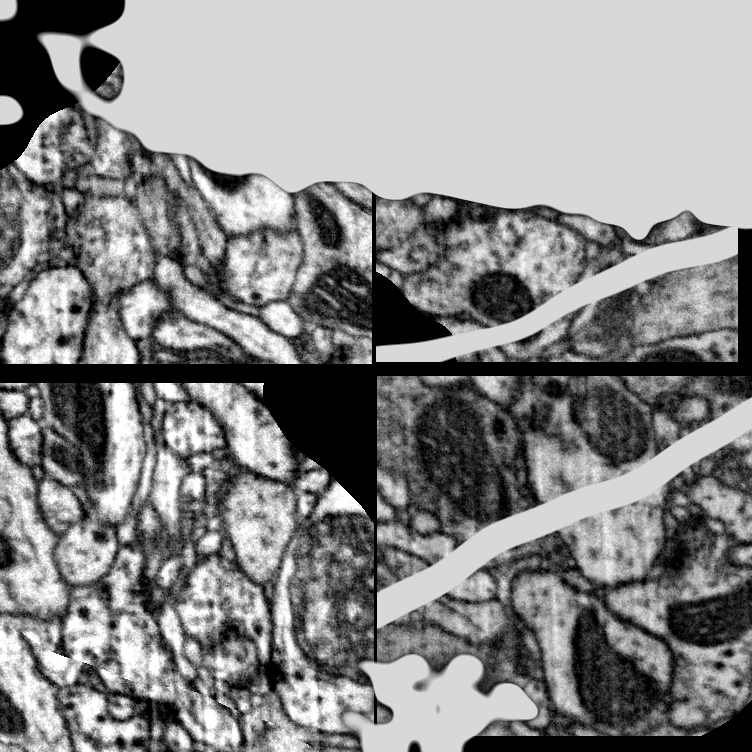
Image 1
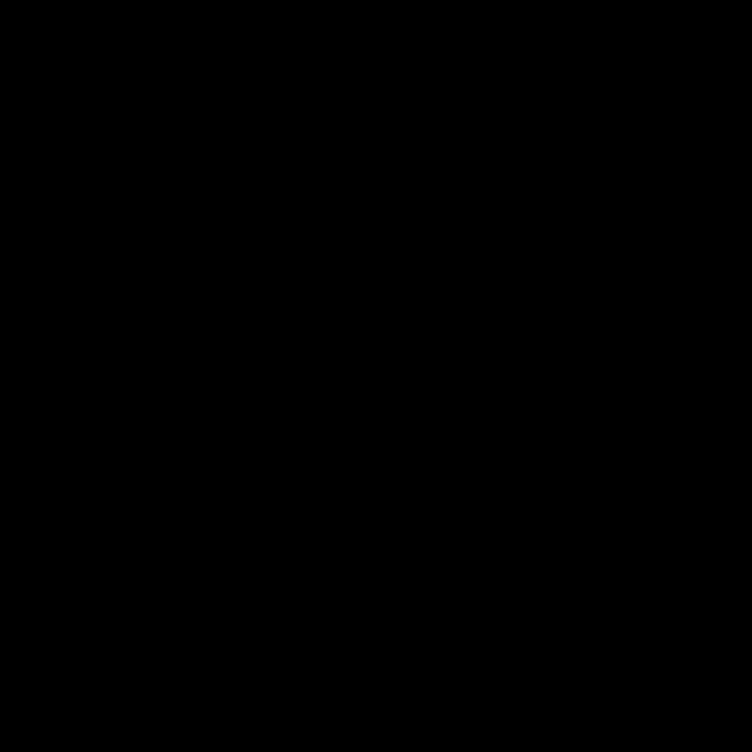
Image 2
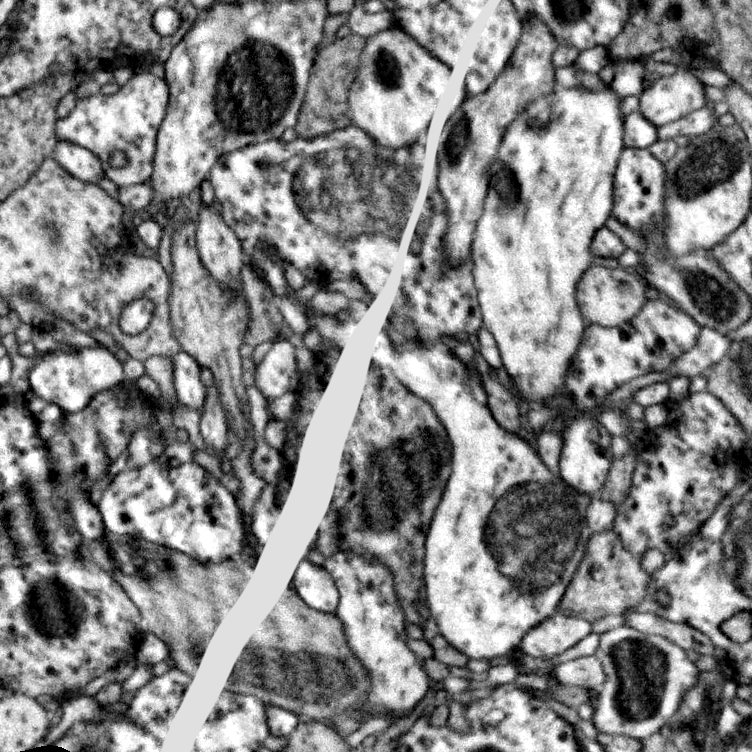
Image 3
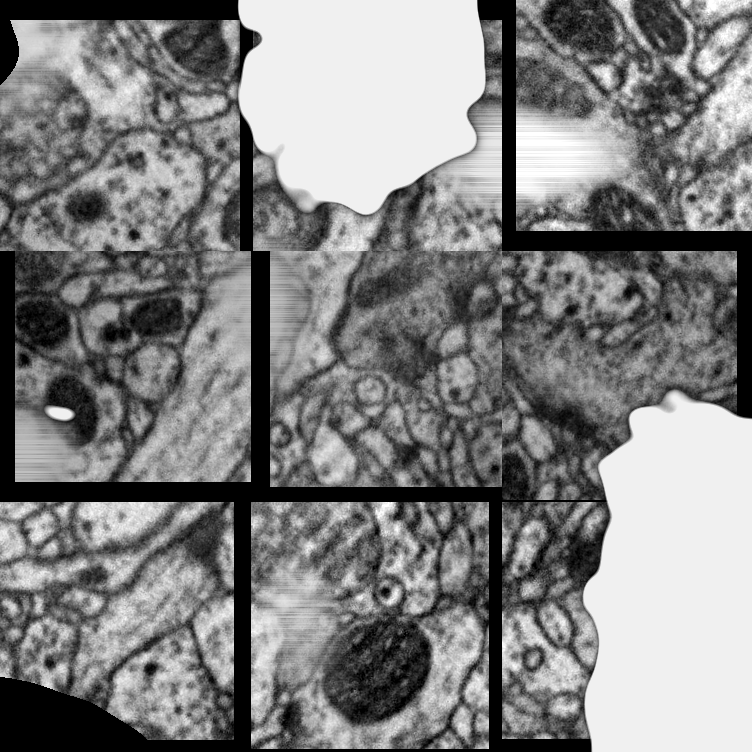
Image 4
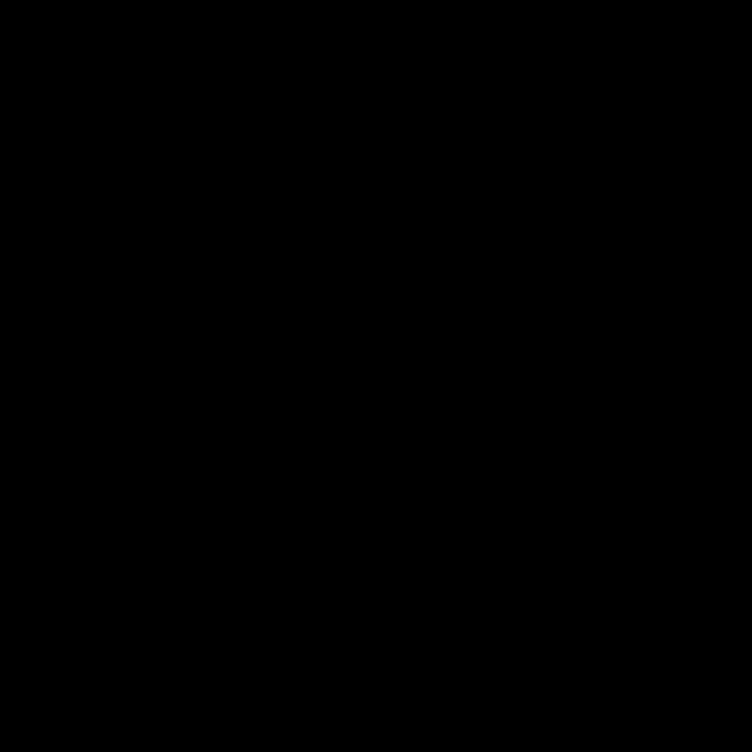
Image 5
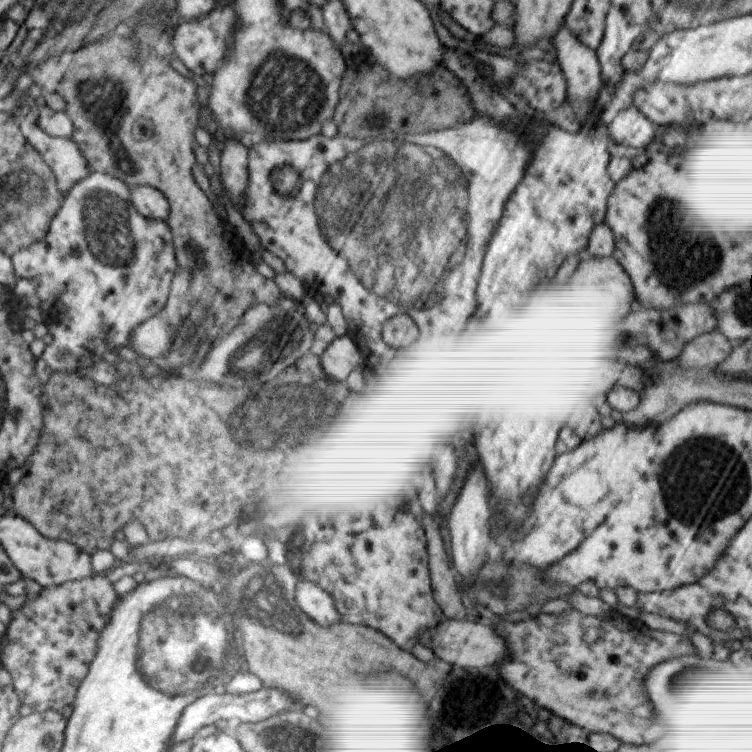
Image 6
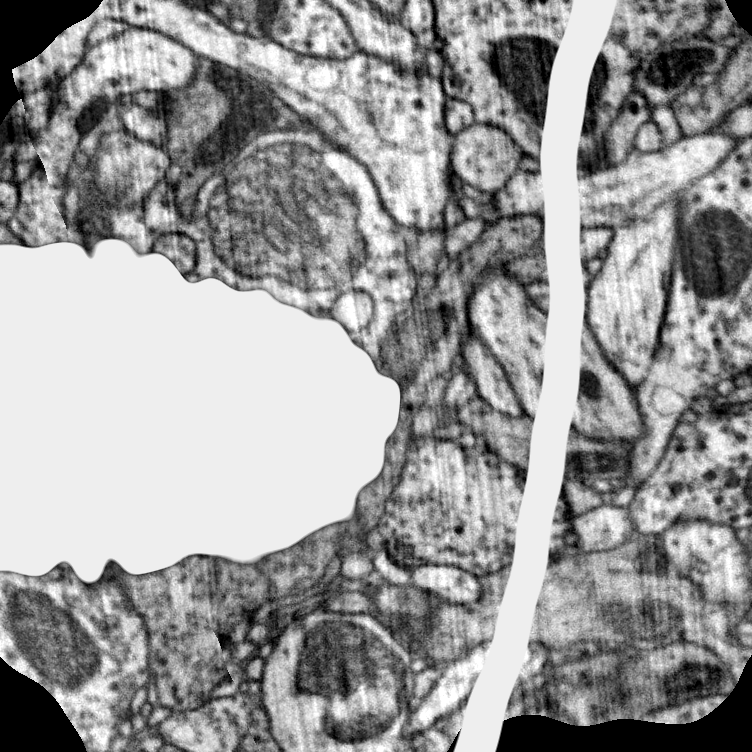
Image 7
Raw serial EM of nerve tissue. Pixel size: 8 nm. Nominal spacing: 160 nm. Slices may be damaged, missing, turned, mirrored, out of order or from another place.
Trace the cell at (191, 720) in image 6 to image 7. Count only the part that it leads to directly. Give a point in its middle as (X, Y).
(459, 680)

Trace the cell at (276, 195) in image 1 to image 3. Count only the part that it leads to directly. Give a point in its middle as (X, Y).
(400, 88)

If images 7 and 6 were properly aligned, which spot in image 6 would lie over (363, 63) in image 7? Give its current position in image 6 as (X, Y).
(556, 141)

